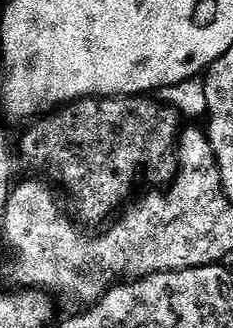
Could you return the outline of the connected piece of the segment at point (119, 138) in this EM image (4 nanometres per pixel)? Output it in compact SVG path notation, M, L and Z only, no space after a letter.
M144 94L72 100L62 108L56 108L54 112L38 117L28 127L32 128L24 134L23 141L19 144L24 158L35 168L53 172L71 191L71 196L75 199L74 215L84 225L99 224L107 219L110 221L136 195L135 188L141 187L142 184L167 186L175 179L175 174L179 170L177 155L181 131L179 112L159 100L151 99L155 98Z

